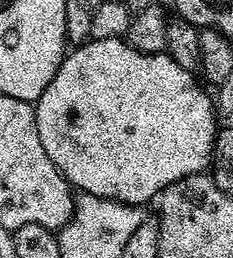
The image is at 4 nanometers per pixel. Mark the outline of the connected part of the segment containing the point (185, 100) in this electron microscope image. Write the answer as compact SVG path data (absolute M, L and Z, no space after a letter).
M117 37L113 39L88 39L76 44L64 56L57 75L53 75L49 87L45 87L39 100L34 102L37 135L41 135L41 143L45 146L45 155L49 155L49 159L53 159L57 171L61 171L63 178L79 193L97 195L110 201L122 201L125 205L140 207L146 206L146 201L154 202L165 187L169 187L173 182L179 181L183 177L204 172L211 160L217 132L217 124L215 125L217 109L212 98L211 101L207 98L206 91L202 89L204 86L200 84L197 77L197 82L195 82L194 76L196 77L196 74L192 70L181 67L172 57L168 57L166 52L142 53L132 45L128 45L126 40Z

